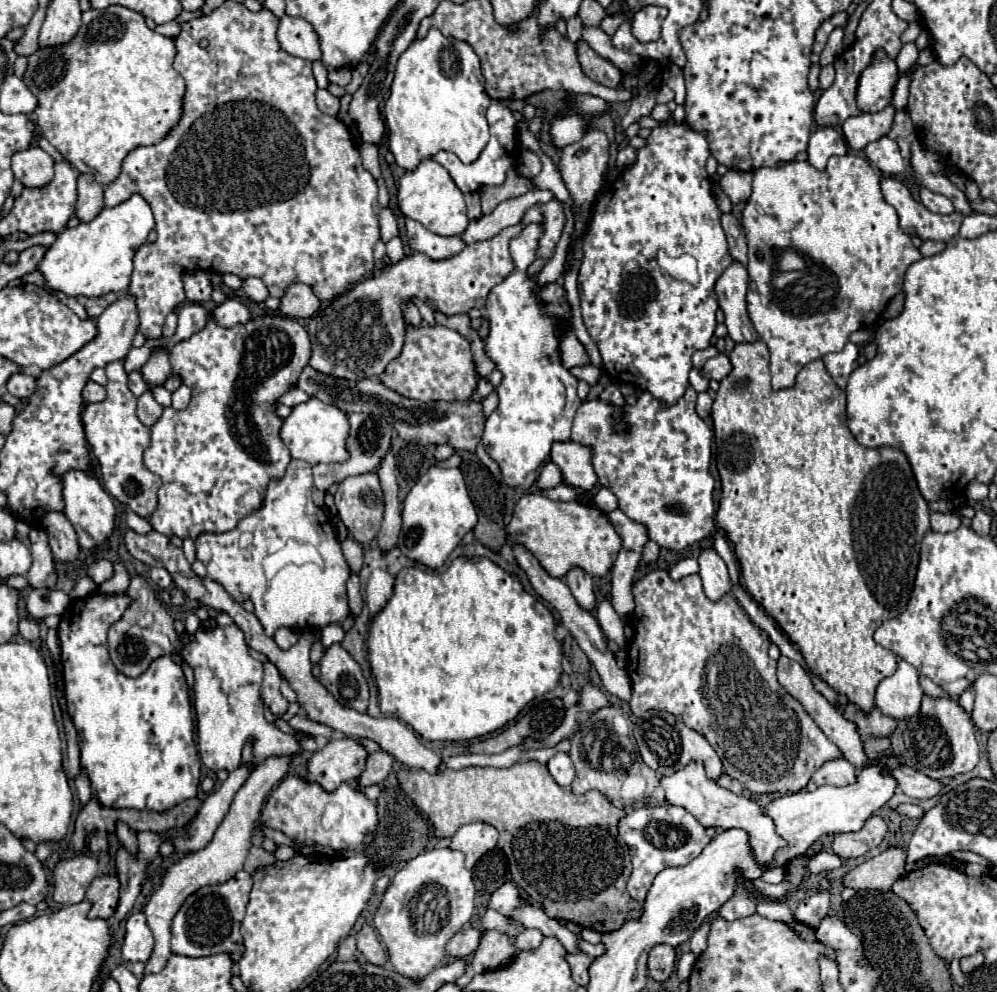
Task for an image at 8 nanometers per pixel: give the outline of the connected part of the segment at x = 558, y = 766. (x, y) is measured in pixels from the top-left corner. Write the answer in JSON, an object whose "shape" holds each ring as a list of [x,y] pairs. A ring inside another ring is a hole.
{"shape":[[[556,753],[548,761],[548,771],[560,787],[570,789],[570,783],[574,779],[574,765],[572,765],[572,759],[566,753]]]}

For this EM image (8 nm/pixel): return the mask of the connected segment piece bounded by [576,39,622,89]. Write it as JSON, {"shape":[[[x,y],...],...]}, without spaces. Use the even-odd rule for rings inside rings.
{"shape":[[[584,39],[576,43],[576,53],[578,53],[578,61],[584,75],[590,77],[594,83],[600,83],[612,89],[622,85],[622,71],[608,59],[600,57]]]}

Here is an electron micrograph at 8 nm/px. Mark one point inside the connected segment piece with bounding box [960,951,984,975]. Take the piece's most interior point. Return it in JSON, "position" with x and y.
{"position":[968,964]}

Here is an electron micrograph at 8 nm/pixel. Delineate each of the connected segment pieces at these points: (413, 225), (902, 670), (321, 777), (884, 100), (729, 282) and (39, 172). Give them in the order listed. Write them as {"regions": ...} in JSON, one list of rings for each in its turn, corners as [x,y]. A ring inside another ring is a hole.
{"regions":[[[[406,219],[406,233],[410,239],[410,249],[424,253],[430,259],[446,259],[460,253],[466,247],[460,237],[436,235],[414,219]]],[[[900,661],[896,673],[880,681],[876,689],[876,707],[896,721],[914,717],[924,697],[918,677],[918,671],[910,663]]],[[[352,737],[332,739],[308,763],[308,779],[334,791],[344,781],[354,781],[366,767],[366,749]]],[[[876,51],[870,67],[862,71],[858,79],[856,103],[862,113],[878,113],[890,103],[892,87],[900,77],[896,61],[890,59],[884,51]]],[[[734,261],[718,279],[716,295],[718,305],[726,315],[728,335],[736,343],[754,343],[758,333],[748,317],[746,309],[746,291],[748,291],[748,271],[742,263]]],[[[32,145],[24,151],[18,151],[12,157],[14,177],[28,189],[46,187],[54,177],[54,159],[42,151],[38,145]]]]}

